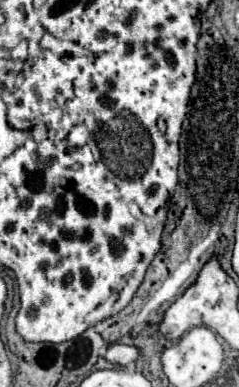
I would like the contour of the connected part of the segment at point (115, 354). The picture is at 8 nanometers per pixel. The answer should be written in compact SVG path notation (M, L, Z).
M112 344L112 346L106 350L104 358L110 360L110 362L114 362L114 364L128 366L128 364L132 364L132 362L138 358L138 348L126 346L126 344Z

